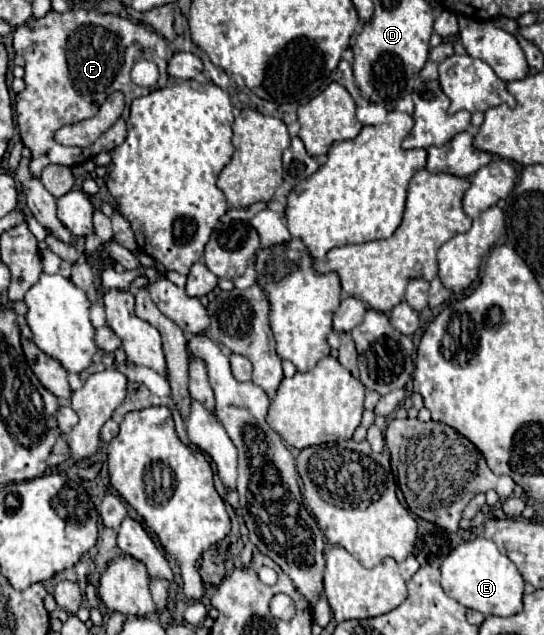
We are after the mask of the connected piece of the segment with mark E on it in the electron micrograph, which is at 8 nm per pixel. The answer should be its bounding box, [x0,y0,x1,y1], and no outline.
[441,539,525,617]

